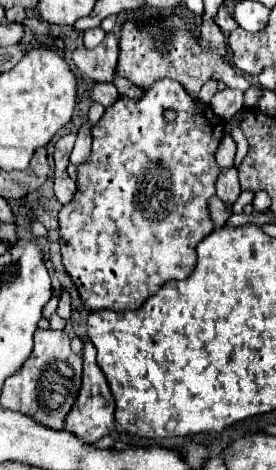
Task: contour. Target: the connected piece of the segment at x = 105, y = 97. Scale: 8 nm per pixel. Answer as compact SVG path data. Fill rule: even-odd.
M97 83L91 91L91 99L105 105L105 108L107 108L119 99L119 93L117 93L117 87L113 83L105 83L105 85Z

